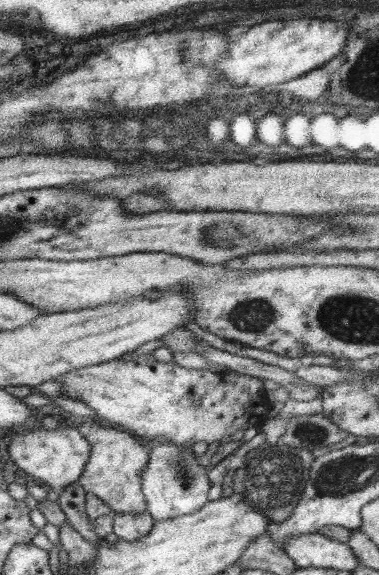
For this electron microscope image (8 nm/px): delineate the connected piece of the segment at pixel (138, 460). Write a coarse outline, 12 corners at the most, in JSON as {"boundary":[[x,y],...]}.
{"boundary":[[83,422],[91,443],[78,484],[112,511],[145,513],[150,445]]}

